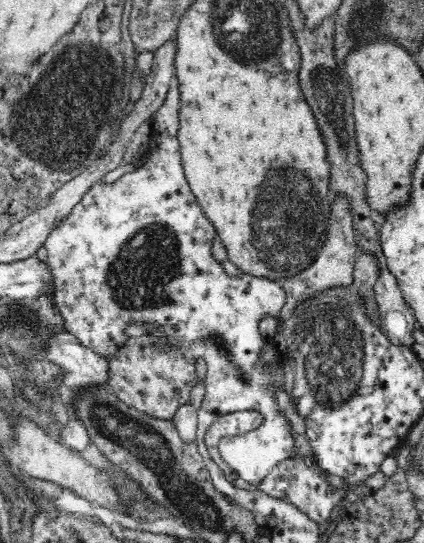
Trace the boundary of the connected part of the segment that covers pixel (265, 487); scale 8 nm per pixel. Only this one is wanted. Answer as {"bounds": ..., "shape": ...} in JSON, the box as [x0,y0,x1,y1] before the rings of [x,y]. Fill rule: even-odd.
{"bounds":[254,458,344,523],"shape":[[[288,458],[280,463],[266,475],[266,477],[255,484],[254,489],[262,493],[263,497],[272,497],[280,501],[280,503],[294,504],[300,511],[303,511],[310,519],[318,523],[324,523],[328,517],[333,514],[332,507],[340,503],[344,499],[343,490],[334,490],[326,480],[322,480],[318,474],[319,469],[314,469],[314,465],[308,462],[308,458]]]}

